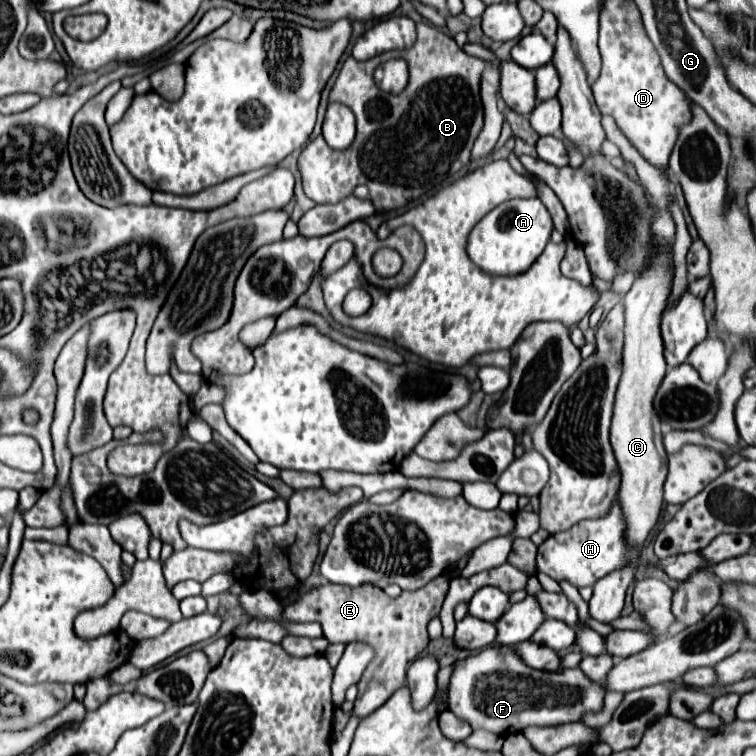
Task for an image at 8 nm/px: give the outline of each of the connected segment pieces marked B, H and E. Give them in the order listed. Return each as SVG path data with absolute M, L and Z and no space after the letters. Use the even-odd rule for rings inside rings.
M417 26L417 42L411 50L383 52L365 62L357 62L349 56L335 80L329 102L341 102L353 110L357 118L357 138L347 152L331 152L321 136L303 148L299 156L299 170L303 176L305 194L317 204L335 204L343 200L343 196L349 196L355 186L365 184L377 210L381 210L381 206L383 210L393 210L429 192L431 184L441 184L451 176L451 172L459 172L465 164L469 164L471 146L483 128L481 74L485 68L485 60L467 56L453 38L433 26ZM399 56L409 62L409 84L401 94L387 94L375 84L373 72L381 62Z
M619 498L613 500L609 512L597 520L581 520L569 532L559 532L549 536L537 552L537 568L539 572L549 574L551 578L569 580L577 588L593 586L599 578L623 570L629 564L627 556L627 518L623 516L623 508Z
M447 574L433 578L419 590L405 590L397 598L389 598L381 588L375 588L371 584L357 588L327 584L311 590L305 596L299 596L293 604L285 606L283 622L319 622L323 626L323 636L331 644L343 640L361 640L375 648L377 656L371 666L367 666L357 684L359 696L351 712L357 718L365 718L373 714L397 688L405 684L405 672L409 662L413 662L429 644L427 622L439 616L443 600L447 596L447 588Z

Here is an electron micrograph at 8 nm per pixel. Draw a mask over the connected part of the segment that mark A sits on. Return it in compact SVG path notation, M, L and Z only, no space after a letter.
M515 198L491 210L469 234L467 256L475 266L489 274L525 272L547 246L553 232L553 222L539 198Z

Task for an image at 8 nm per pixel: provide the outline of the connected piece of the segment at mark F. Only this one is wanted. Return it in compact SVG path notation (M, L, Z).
M491 646L477 656L457 662L449 686L451 712L467 720L473 730L485 728L501 736L521 732L527 726L579 722L585 712L599 710L603 706L603 692L595 688L595 682L587 680L583 674L577 674L577 668L539 672L527 668L515 652L511 652L511 646Z

